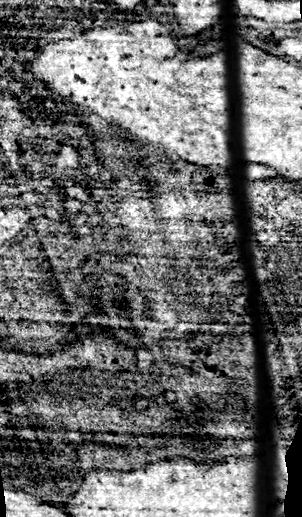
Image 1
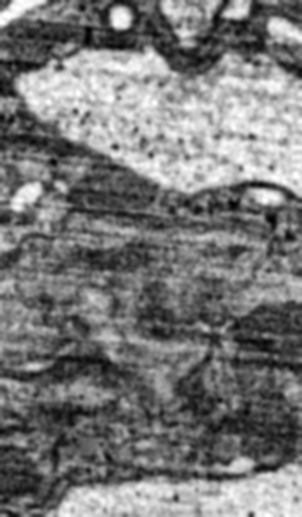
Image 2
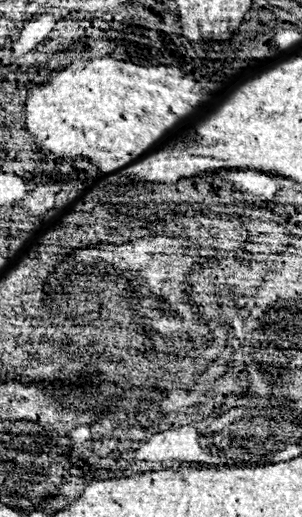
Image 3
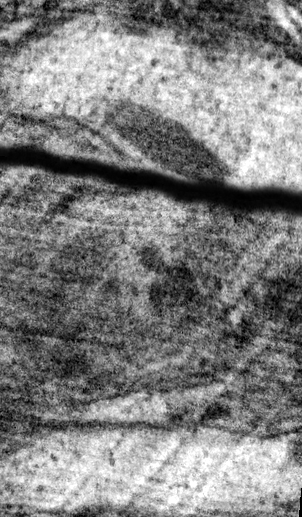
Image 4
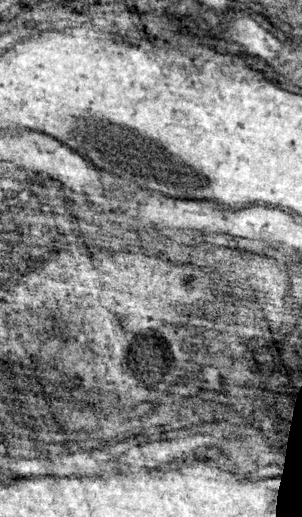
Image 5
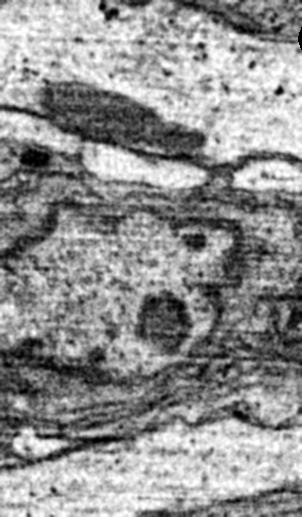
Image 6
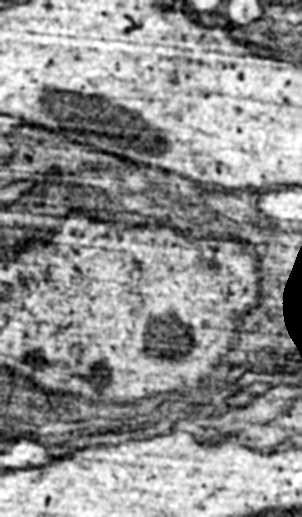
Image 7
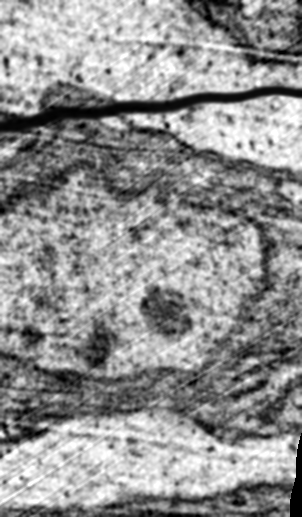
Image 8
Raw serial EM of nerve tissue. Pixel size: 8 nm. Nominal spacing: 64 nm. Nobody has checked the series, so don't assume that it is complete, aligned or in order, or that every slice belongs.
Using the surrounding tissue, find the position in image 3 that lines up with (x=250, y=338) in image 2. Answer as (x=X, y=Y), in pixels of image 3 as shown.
(x=265, y=332)

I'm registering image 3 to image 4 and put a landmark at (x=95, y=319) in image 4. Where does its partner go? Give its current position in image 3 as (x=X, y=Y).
(x=109, y=362)

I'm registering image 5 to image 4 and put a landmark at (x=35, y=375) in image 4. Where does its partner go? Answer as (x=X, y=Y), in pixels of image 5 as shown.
(x=12, y=431)

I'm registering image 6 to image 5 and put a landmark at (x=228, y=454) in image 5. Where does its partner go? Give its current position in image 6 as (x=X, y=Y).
(x=256, y=407)

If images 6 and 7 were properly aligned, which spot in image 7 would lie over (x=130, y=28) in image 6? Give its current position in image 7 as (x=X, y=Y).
(x=154, y=46)

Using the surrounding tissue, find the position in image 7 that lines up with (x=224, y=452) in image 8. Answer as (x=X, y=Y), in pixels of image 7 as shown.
(x=229, y=471)

